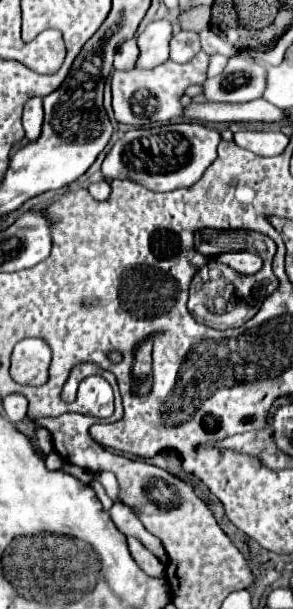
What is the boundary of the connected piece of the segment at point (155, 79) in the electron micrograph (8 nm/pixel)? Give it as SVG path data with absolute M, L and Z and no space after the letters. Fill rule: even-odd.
M205 51L197 53L189 63L173 63L167 61L153 69L129 69L129 71L115 71L111 79L113 89L113 111L119 123L127 125L153 125L153 123L167 123L173 119L183 117L181 97L189 85L201 85L207 79L207 65L209 55ZM135 93L137 93L137 113L135 113Z

